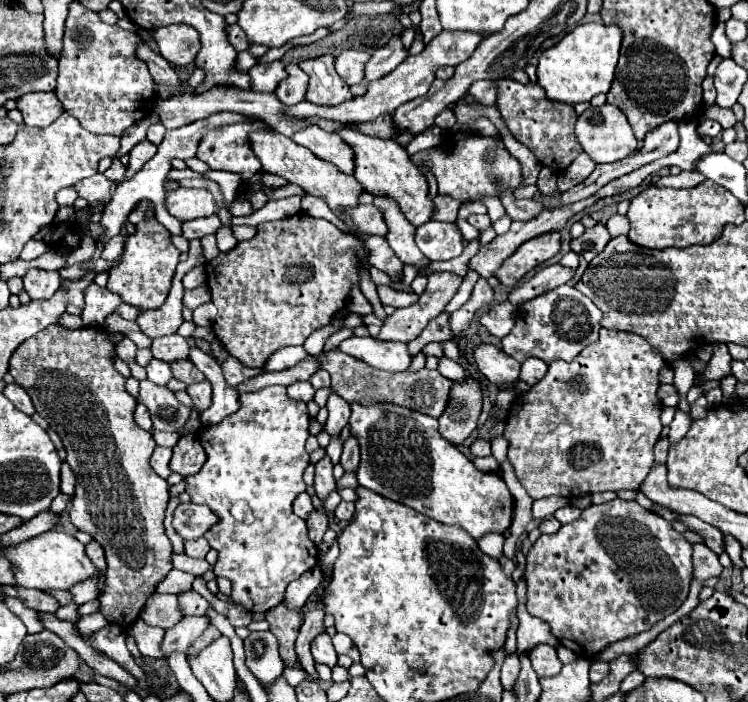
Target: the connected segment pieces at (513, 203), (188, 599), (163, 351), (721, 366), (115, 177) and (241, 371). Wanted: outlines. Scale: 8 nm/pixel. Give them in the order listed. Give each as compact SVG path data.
M504 190L504 194L500 194L500 200L502 200L504 208L506 208L506 214L512 220L530 220L536 214L540 214L540 210L544 208L542 204L538 204L534 200L518 200L518 198L514 198L512 190Z
M194 590L180 594L178 600L180 600L180 608L182 608L184 616L200 616L200 614L206 614L208 600L202 598L200 594L196 594Z
M170 334L156 338L152 342L152 354L158 360L174 362L174 360L186 360L188 358L188 340L180 334Z
M712 342L712 358L708 362L708 366L696 374L696 384L698 382L708 382L708 380L722 380L724 376L730 374L730 362L732 356L728 354L728 346L722 342Z
M116 157L113 158L111 166L104 172L104 175L110 182L116 182L116 184L120 184L120 182L124 182L124 176L126 176L126 168L124 168L124 164L120 162L120 160L116 160Z
M226 356L226 360L224 360L224 378L230 386L238 386L262 372L264 372L264 368L252 370L248 366L240 366L240 362L236 362L236 358L232 358L232 356Z

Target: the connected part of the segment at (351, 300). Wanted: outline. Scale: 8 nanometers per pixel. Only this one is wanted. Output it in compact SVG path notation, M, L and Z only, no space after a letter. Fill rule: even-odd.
M352 286L348 296L348 310L356 314L372 314L372 304L366 300L366 296L360 292L358 286Z

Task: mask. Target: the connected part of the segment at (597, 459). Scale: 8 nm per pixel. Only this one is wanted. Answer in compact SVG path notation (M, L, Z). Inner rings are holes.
M602 328L598 342L588 344L572 362L552 362L546 376L512 402L504 430L504 438L510 444L508 458L532 500L548 496L572 498L606 490L638 490L654 464L652 448L662 432L662 404L656 392L660 386L658 374L664 364L660 350L644 336Z

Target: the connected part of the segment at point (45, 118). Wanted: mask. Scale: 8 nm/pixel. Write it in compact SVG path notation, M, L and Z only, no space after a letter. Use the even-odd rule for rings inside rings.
M54 92L24 94L24 98L18 98L18 110L22 112L26 126L38 128L50 126L64 112Z

